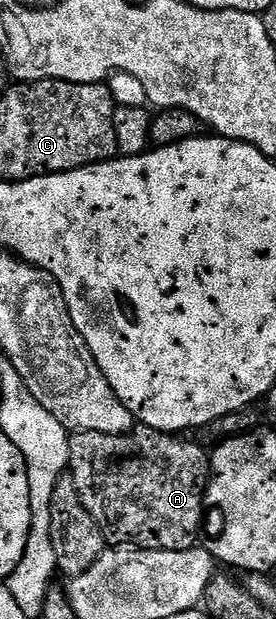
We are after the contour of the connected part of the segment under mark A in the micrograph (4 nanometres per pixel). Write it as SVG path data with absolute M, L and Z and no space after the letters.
M139 424L128 434L105 432L72 433L69 444L69 477L77 484L77 492L85 508L105 531L108 543L136 550L189 550L196 545L199 529L205 526L205 495L211 472L208 451L198 441L175 432L154 430Z

